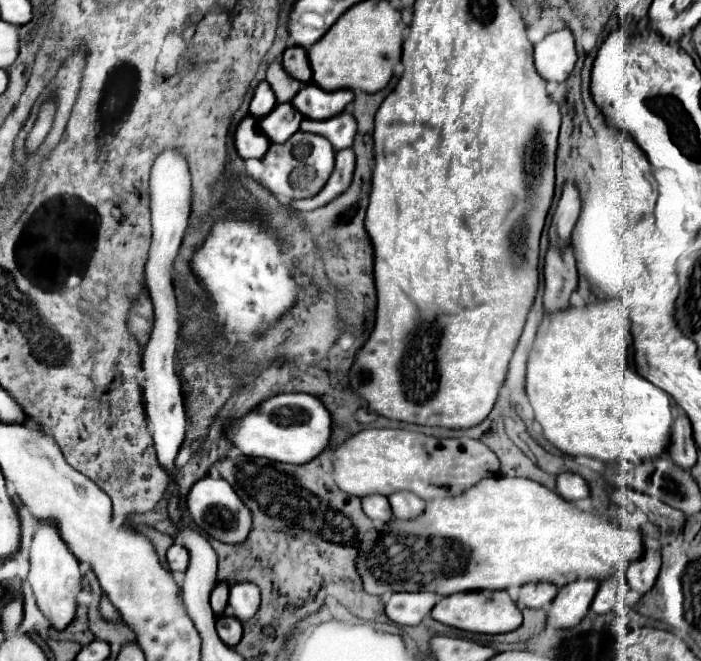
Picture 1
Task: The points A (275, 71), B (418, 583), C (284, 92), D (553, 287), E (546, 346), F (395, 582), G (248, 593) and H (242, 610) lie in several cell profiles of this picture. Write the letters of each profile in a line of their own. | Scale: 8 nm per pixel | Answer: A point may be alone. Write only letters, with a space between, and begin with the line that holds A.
A C
B F
D
E
G H

